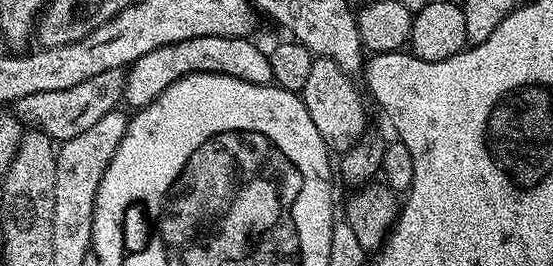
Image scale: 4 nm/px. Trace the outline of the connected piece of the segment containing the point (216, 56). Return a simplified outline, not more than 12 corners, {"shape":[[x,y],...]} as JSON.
{"shape":[[190,37],[127,68],[123,102],[150,105],[171,83],[218,73],[271,84],[248,37]]}

